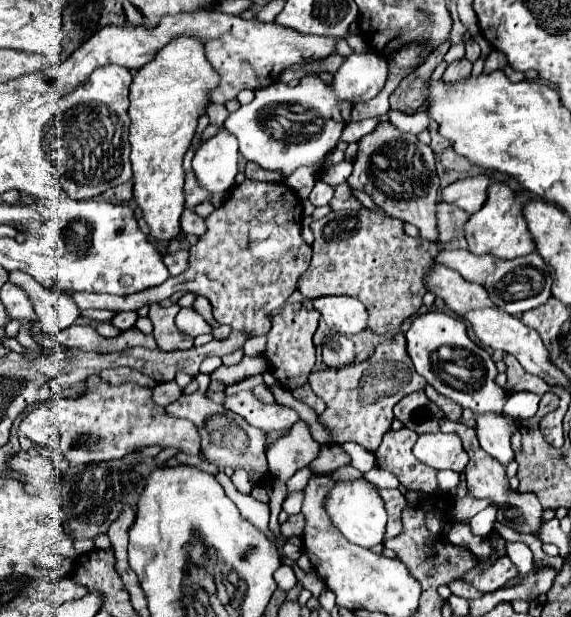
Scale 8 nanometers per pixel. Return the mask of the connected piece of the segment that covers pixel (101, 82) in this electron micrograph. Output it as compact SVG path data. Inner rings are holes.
M119 65L95 69L91 77L57 103L57 115L47 123L43 149L57 167L57 179L71 199L95 199L105 189L133 177L129 161L129 85L131 73Z

